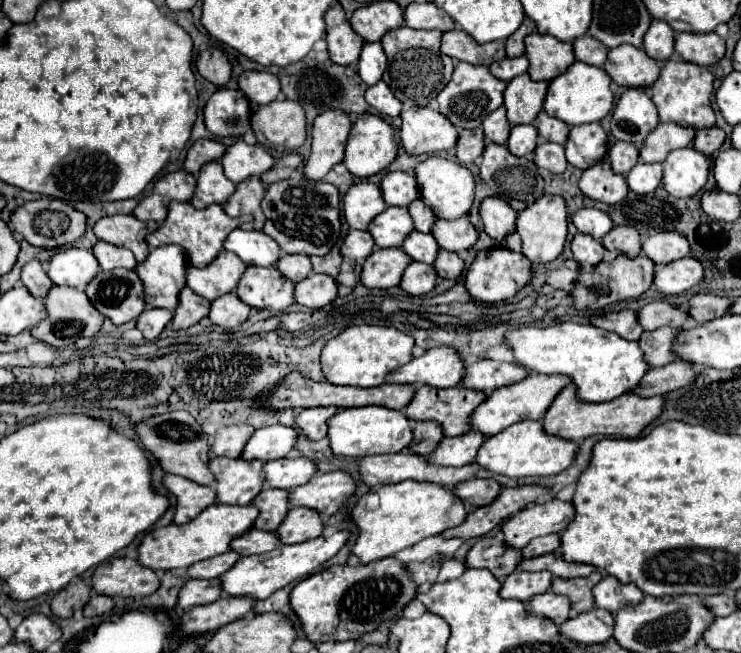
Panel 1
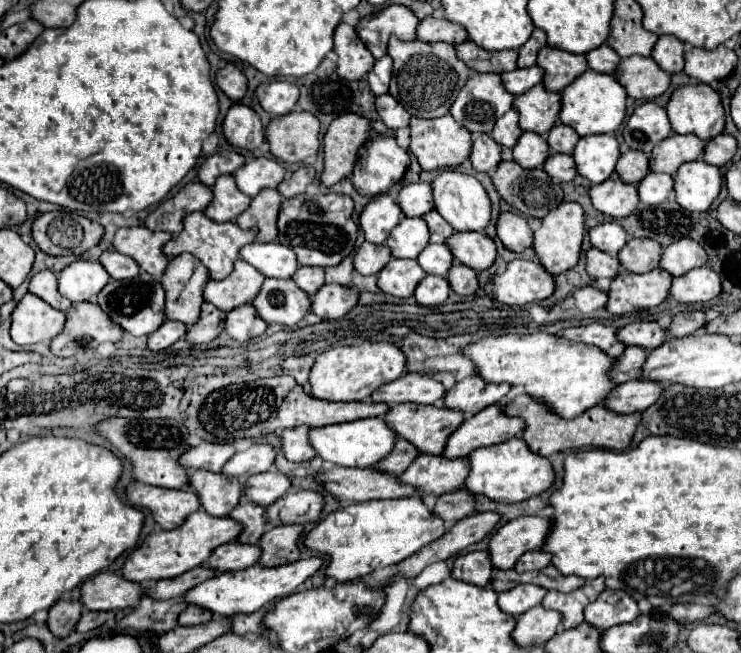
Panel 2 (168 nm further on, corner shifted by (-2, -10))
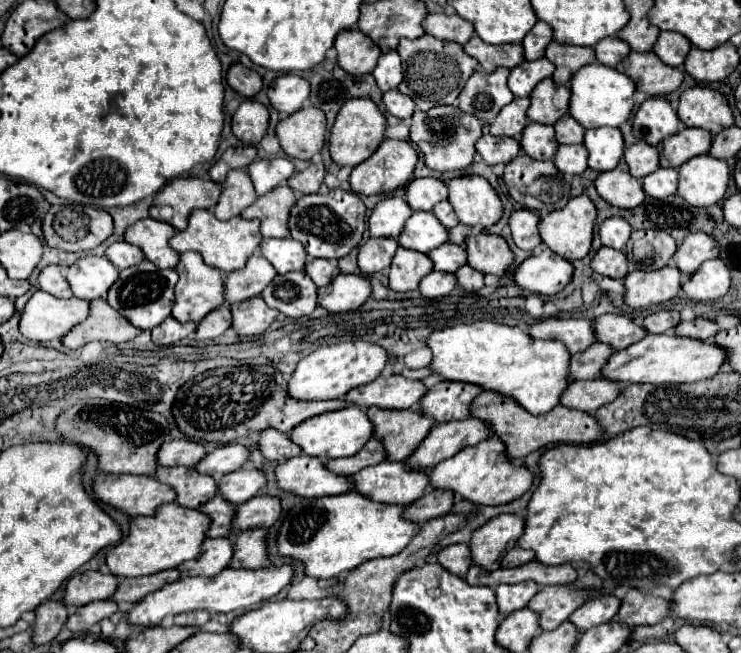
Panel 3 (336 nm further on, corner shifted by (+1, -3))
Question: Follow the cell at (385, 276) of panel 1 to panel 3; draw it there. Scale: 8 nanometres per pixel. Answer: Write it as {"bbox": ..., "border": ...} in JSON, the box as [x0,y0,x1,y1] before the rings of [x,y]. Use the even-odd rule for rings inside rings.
{"bbox":[389,247,433,291],"border":[[[399,247],[389,265],[389,289],[393,291],[413,291],[419,281],[433,271],[433,263],[427,255],[411,249]]]}

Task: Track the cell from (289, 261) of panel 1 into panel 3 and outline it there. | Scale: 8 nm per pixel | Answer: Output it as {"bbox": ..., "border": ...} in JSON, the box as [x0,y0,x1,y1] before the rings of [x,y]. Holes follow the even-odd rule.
{"bbox":[305,259,339,287],"border":[[[309,259],[309,263],[305,265],[305,271],[317,287],[329,285],[331,279],[335,279],[339,275],[337,265],[333,265],[333,261],[329,261],[329,259]]]}

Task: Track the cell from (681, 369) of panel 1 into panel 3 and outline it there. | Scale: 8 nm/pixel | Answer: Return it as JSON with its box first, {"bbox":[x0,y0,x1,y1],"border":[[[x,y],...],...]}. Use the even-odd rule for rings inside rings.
{"bbox":[561,379,619,413],"border":[[[609,379],[595,381],[573,381],[561,397],[561,405],[575,407],[579,411],[595,413],[599,407],[611,403],[615,395],[619,395],[619,383],[611,383]]]}

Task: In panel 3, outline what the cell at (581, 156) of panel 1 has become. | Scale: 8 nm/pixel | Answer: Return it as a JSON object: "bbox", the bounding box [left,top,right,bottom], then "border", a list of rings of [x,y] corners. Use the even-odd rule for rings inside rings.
{"bbox":[583,127,623,173],"border":[[[613,127],[585,131],[583,145],[589,151],[589,167],[599,173],[611,171],[623,157],[623,135]]]}

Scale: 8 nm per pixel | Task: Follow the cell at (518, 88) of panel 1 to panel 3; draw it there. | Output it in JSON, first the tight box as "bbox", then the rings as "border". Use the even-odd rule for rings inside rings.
{"bbox":[527,79,571,125],"border":[[[543,79],[543,83],[539,83],[539,87],[529,95],[531,107],[527,109],[527,117],[535,123],[553,125],[567,113],[569,97],[571,91],[567,85],[555,85],[551,79]]]}

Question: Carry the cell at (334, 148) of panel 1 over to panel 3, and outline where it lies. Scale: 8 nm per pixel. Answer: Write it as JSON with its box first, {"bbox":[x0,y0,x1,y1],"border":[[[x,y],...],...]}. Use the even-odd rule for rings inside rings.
{"bbox":[329,99,385,167],"border":[[[351,99],[345,101],[343,107],[339,109],[335,123],[331,127],[331,137],[329,137],[329,153],[331,159],[343,167],[355,167],[361,161],[365,161],[383,141],[383,131],[385,131],[385,117],[377,109],[377,105],[371,99]]]}

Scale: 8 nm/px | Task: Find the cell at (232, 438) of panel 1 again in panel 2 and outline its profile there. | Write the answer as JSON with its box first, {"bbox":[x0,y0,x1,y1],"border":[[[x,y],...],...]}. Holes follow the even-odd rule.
{"bbox":[178,442,234,472],"border":[[[202,442],[196,448],[186,450],[180,458],[178,464],[188,468],[188,470],[210,470],[210,472],[220,472],[222,464],[226,464],[232,454],[234,454],[234,446],[232,444],[216,444],[216,442]]]}

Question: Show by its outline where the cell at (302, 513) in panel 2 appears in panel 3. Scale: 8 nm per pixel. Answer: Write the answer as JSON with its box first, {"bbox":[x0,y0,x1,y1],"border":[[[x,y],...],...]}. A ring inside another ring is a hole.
{"bbox":[235,495,281,531],"border":[[[257,495],[247,503],[241,503],[235,513],[235,531],[271,527],[281,515],[281,499],[271,495]]]}

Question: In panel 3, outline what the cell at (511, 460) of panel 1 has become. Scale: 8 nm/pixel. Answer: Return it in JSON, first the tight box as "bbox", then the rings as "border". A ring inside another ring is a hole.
{"bbox":[429,437,533,505],"border":[[[489,437],[473,447],[461,449],[457,455],[435,465],[429,479],[433,487],[451,489],[477,505],[503,505],[515,501],[533,485],[533,473],[525,465],[517,465],[509,459],[505,443],[499,437]]]}

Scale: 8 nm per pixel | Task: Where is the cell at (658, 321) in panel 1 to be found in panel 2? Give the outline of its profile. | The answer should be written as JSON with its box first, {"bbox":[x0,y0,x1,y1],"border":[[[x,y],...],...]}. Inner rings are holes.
{"bbox":[618,320,666,350],"border":[[[636,320],[618,330],[618,340],[624,346],[640,346],[644,350],[654,350],[654,346],[660,346],[666,336],[666,330],[660,328],[656,322],[644,320]]]}

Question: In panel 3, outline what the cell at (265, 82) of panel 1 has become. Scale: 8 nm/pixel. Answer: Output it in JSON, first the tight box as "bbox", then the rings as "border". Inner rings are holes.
{"bbox":[267,75,309,115],"border":[[[281,75],[271,81],[267,97],[281,115],[291,115],[309,97],[309,83],[297,75]]]}

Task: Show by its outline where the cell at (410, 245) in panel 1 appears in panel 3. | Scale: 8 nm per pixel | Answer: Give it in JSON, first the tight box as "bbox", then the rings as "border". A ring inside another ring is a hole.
{"bbox":[427,243,467,273],"border":[[[445,243],[443,247],[429,251],[427,255],[433,261],[433,269],[445,273],[455,273],[461,265],[467,263],[467,251],[463,251],[461,245],[453,245],[453,243]]]}

